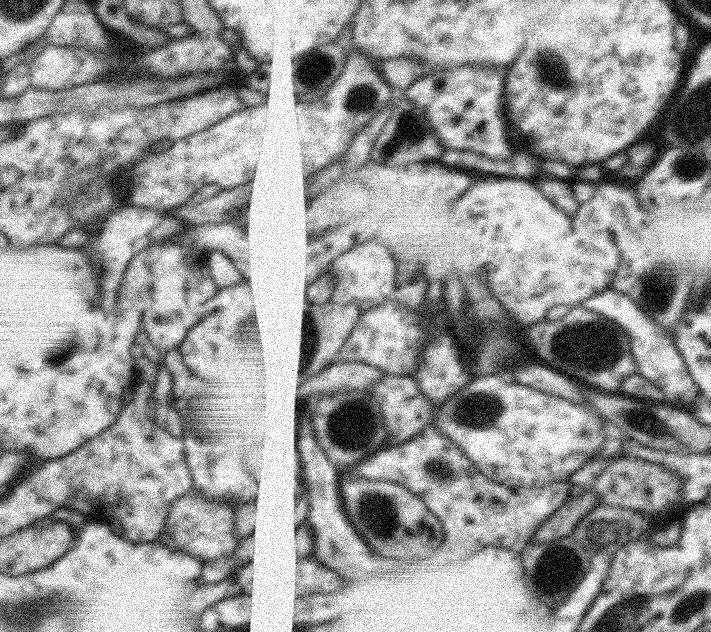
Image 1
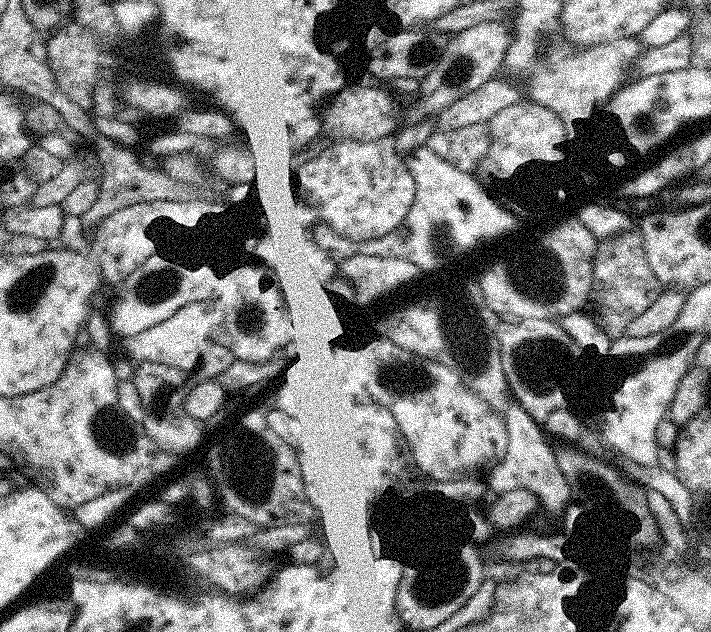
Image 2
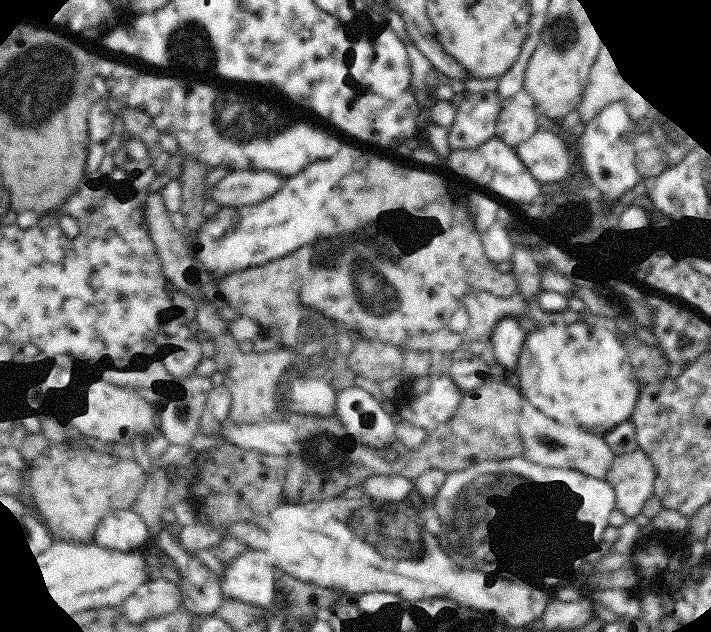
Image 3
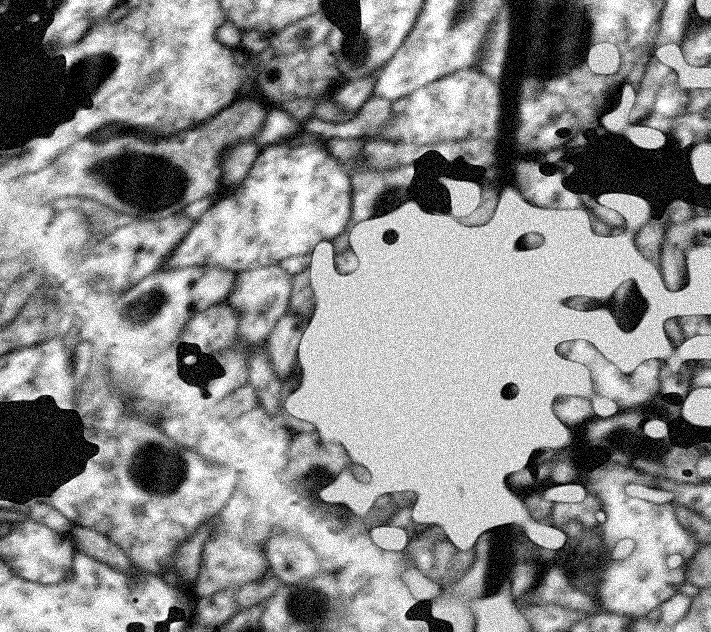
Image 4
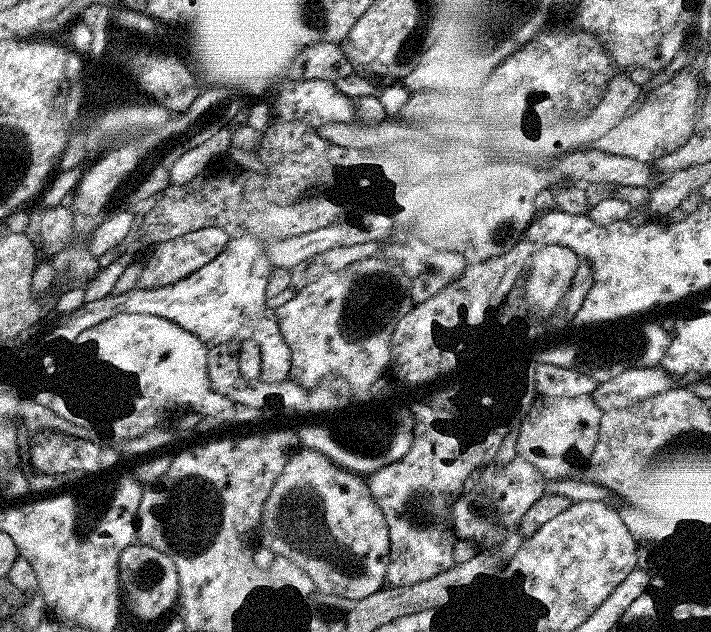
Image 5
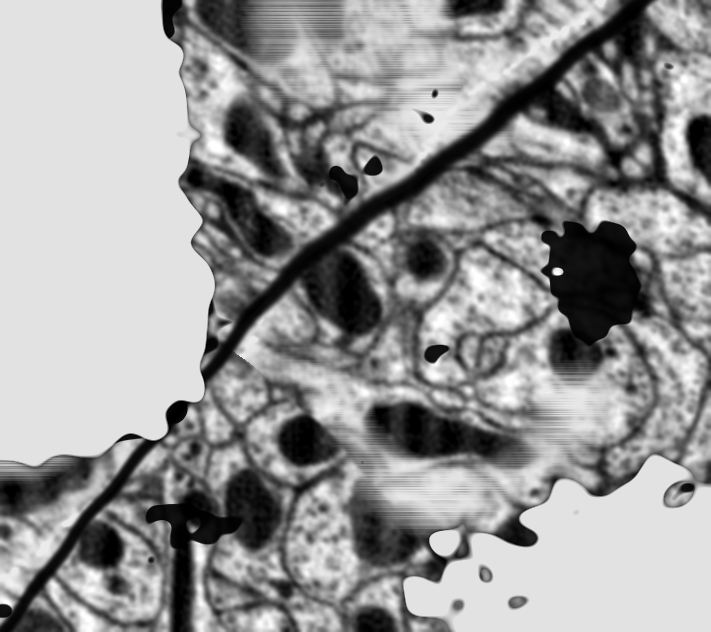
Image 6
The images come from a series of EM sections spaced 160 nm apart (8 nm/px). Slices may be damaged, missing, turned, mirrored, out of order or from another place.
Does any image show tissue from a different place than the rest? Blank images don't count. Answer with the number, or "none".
3

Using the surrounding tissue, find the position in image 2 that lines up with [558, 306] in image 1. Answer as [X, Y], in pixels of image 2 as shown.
[515, 310]

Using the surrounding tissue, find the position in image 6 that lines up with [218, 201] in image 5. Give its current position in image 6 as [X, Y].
[486, 192]

